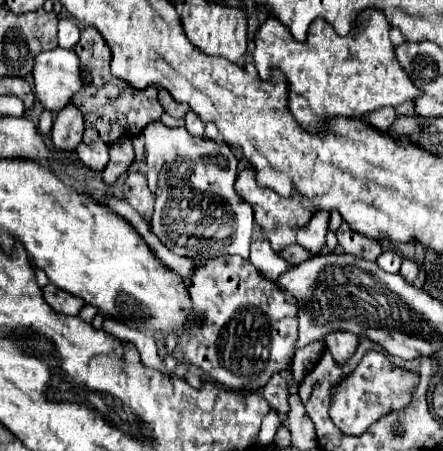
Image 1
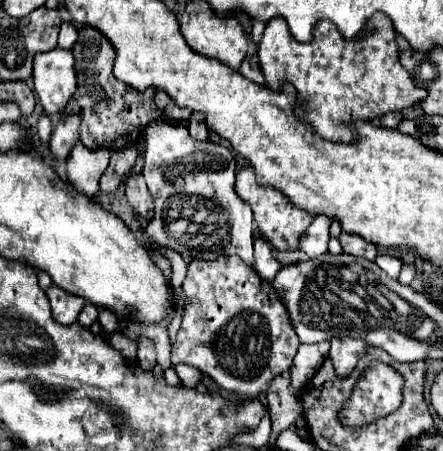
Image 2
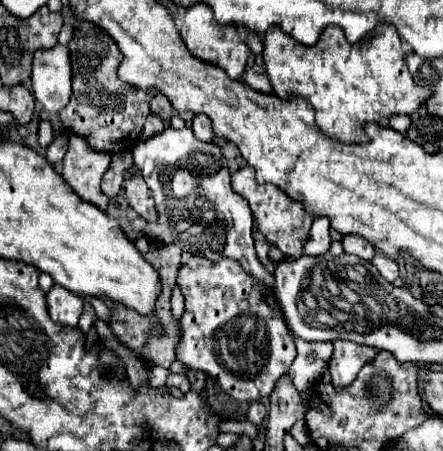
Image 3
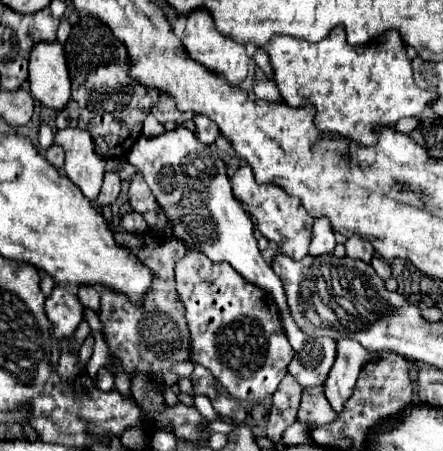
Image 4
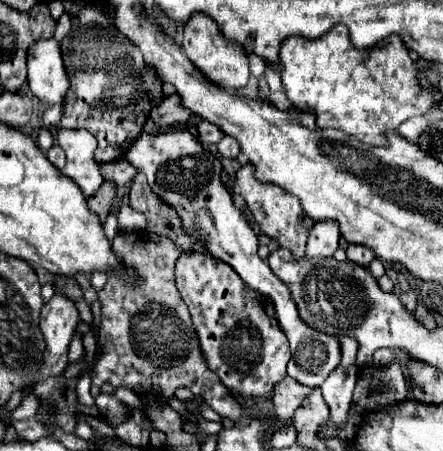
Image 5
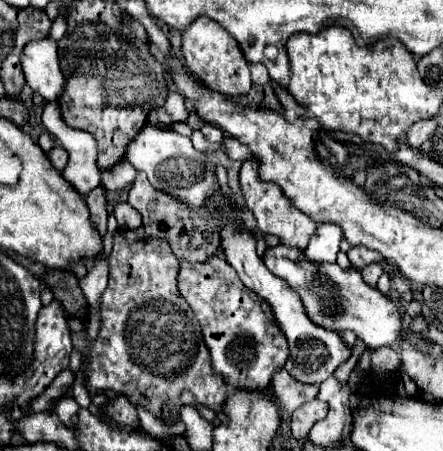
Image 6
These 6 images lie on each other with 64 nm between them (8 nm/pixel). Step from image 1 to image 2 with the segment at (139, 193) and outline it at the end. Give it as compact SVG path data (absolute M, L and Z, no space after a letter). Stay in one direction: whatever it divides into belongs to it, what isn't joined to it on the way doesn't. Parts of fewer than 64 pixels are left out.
M130 174L126 178L126 198L130 202L130 206L134 208L134 212L144 218L144 220L152 220L154 212L154 204L152 204L152 196L146 188L144 176L142 174Z

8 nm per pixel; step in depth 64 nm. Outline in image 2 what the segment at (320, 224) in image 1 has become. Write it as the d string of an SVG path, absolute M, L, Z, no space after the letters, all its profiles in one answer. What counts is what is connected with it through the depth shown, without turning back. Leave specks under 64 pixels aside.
M316 216L312 220L312 224L308 226L308 232L302 236L300 240L300 250L308 256L308 258L318 258L324 252L328 252L328 228L330 228L328 216Z

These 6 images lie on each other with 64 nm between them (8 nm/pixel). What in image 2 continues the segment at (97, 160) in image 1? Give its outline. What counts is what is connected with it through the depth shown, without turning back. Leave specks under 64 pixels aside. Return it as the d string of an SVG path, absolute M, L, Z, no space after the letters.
M78 144L80 148L72 148L66 158L66 178L68 182L88 198L100 198L100 176L108 166L110 152L104 148L90 150Z

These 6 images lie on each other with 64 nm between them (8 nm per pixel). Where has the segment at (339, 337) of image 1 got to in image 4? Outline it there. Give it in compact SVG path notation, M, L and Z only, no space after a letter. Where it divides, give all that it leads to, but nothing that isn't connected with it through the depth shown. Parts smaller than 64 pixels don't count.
M350 338L338 340L338 356L328 374L328 380L324 382L324 394L336 414L344 410L344 404L352 396L352 388L362 366L372 358L374 354L364 352L364 348L356 340Z

